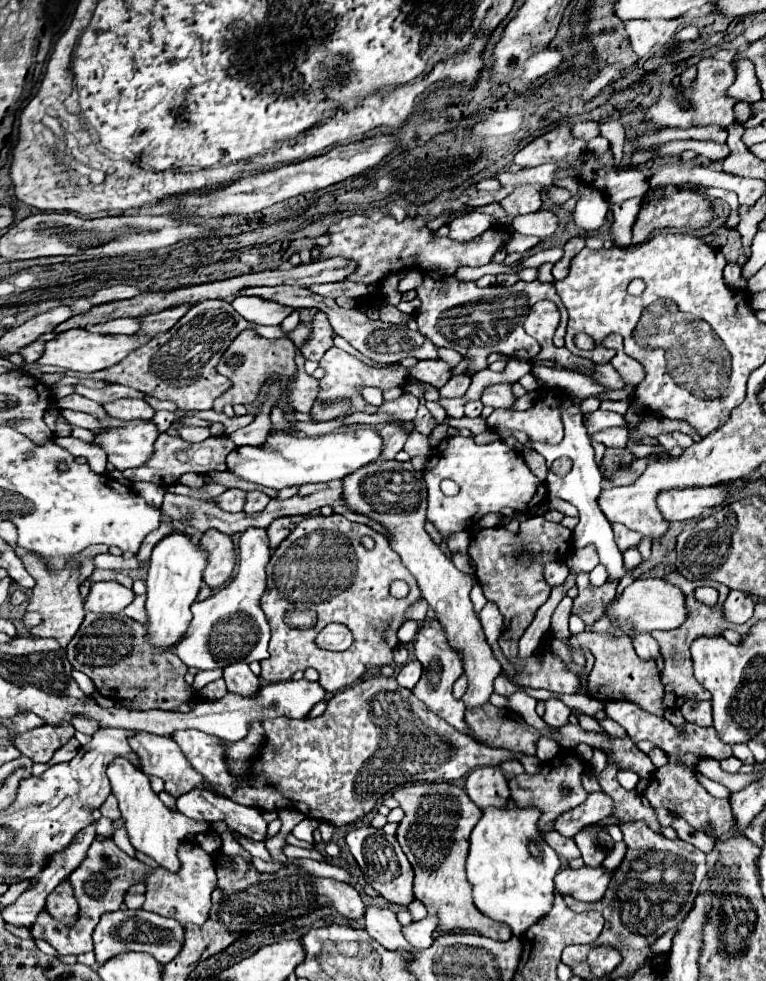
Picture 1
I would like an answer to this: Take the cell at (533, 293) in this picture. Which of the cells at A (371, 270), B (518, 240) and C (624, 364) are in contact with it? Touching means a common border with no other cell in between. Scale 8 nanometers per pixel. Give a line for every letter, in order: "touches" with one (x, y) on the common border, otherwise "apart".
A: touches (439, 271)
B: apart
C: apart

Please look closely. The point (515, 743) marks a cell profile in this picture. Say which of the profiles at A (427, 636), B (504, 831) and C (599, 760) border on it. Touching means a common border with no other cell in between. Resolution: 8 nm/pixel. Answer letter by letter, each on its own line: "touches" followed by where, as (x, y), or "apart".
A: touches (466, 722)
B: apart
C: apart

